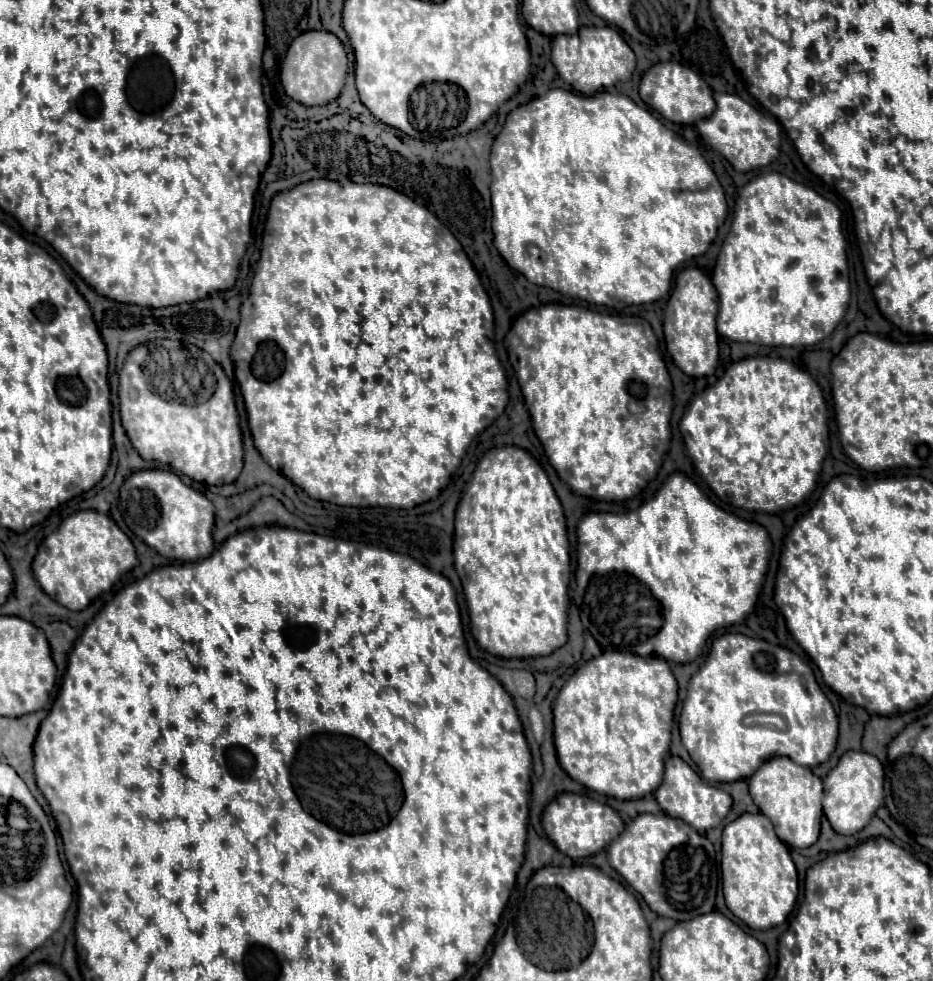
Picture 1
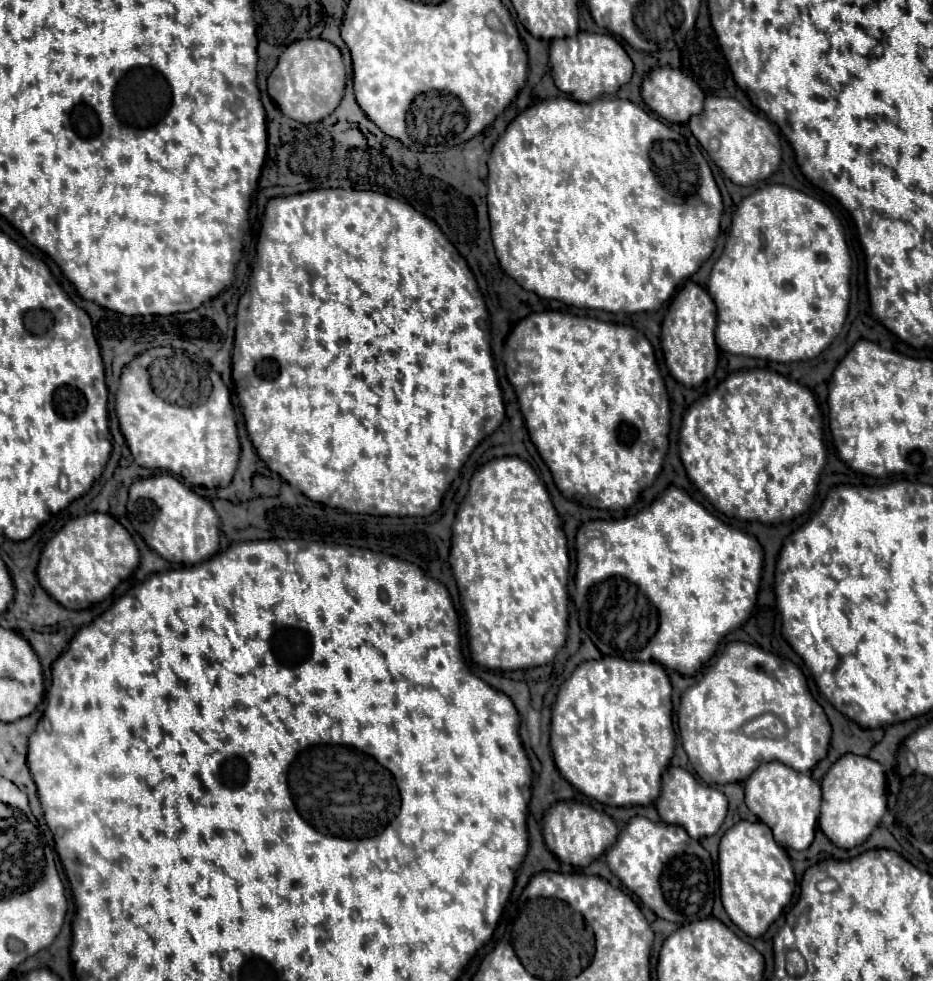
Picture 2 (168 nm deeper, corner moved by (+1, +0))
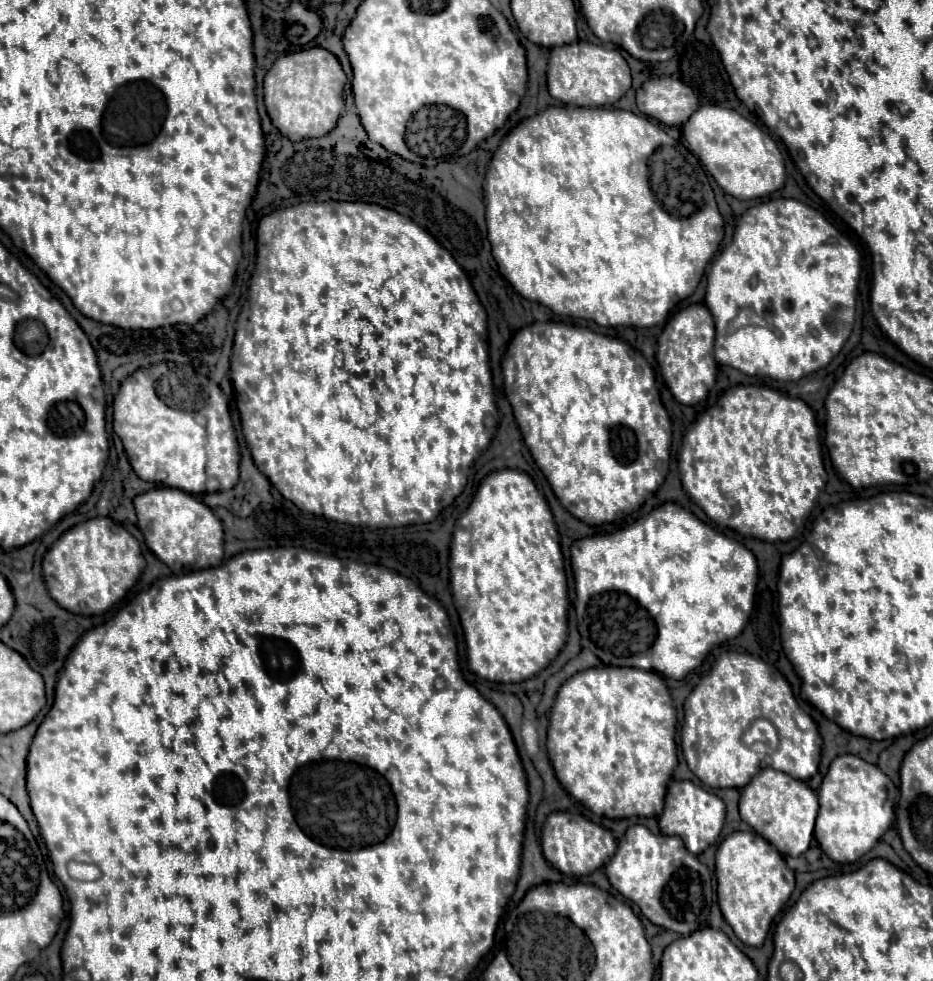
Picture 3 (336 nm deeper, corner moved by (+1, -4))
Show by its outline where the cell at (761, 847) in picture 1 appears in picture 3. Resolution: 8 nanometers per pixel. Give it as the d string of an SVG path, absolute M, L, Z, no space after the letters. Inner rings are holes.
M733 832L715 854L717 902L725 922L747 946L763 946L769 926L795 888L795 874L783 856L755 832Z

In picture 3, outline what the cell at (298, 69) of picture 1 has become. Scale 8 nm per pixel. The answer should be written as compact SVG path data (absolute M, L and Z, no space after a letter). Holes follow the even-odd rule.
M309 48L281 56L265 76L265 106L271 124L291 142L329 134L343 110L345 72L325 48Z

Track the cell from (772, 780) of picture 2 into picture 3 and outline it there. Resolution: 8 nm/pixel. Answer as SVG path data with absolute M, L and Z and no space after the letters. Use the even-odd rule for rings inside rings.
M773 768L761 770L745 788L741 788L739 800L741 818L785 856L801 856L809 848L813 840L817 810L819 810L817 796L805 782L795 780Z

